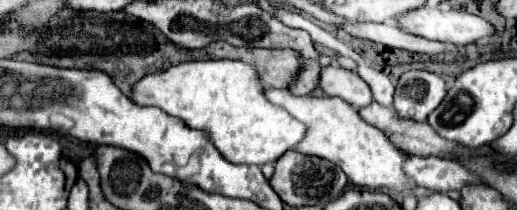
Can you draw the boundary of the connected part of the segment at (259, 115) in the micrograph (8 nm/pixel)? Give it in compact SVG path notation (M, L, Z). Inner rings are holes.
M195 60L171 66L163 72L147 74L143 76L143 80L133 84L131 100L135 104L157 104L157 108L161 108L165 114L183 120L187 128L205 132L213 142L213 146L221 152L221 156L233 164L263 166L267 162L275 162L281 154L295 148L295 144L305 134L305 126L299 120L295 120L287 110L271 104L265 98L263 84L259 82L255 68L235 60Z

